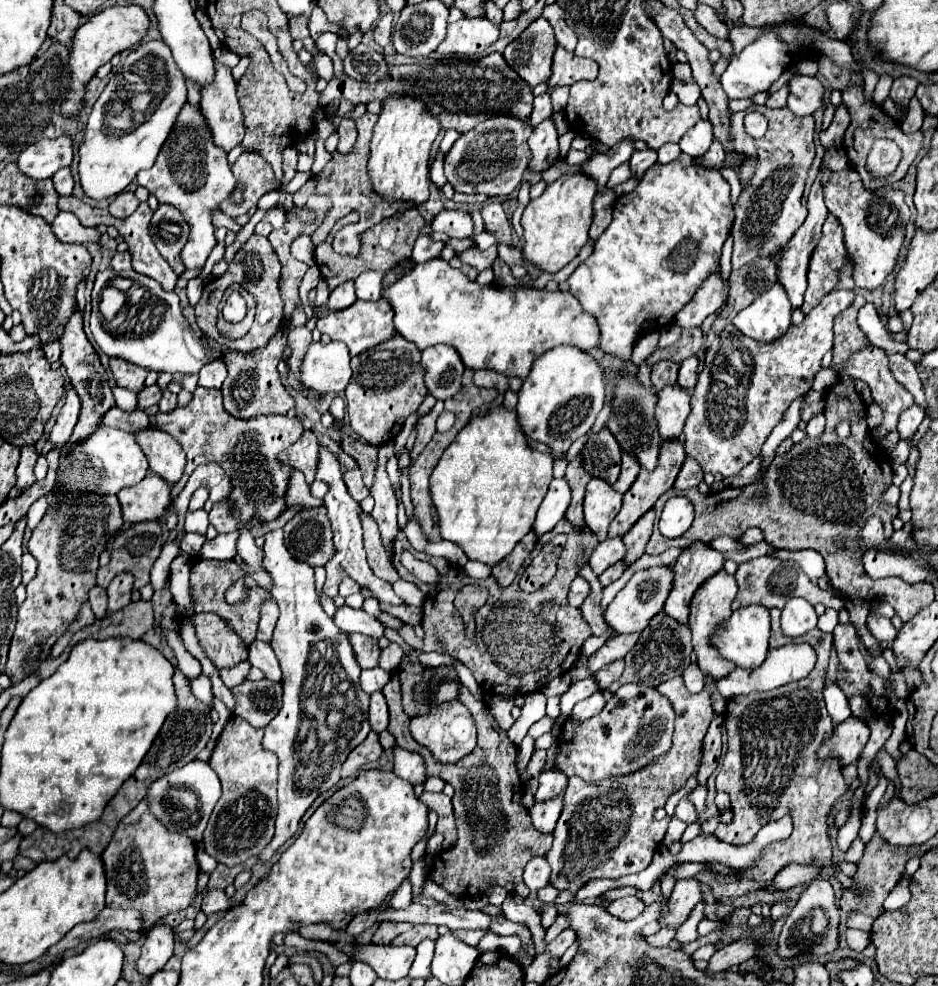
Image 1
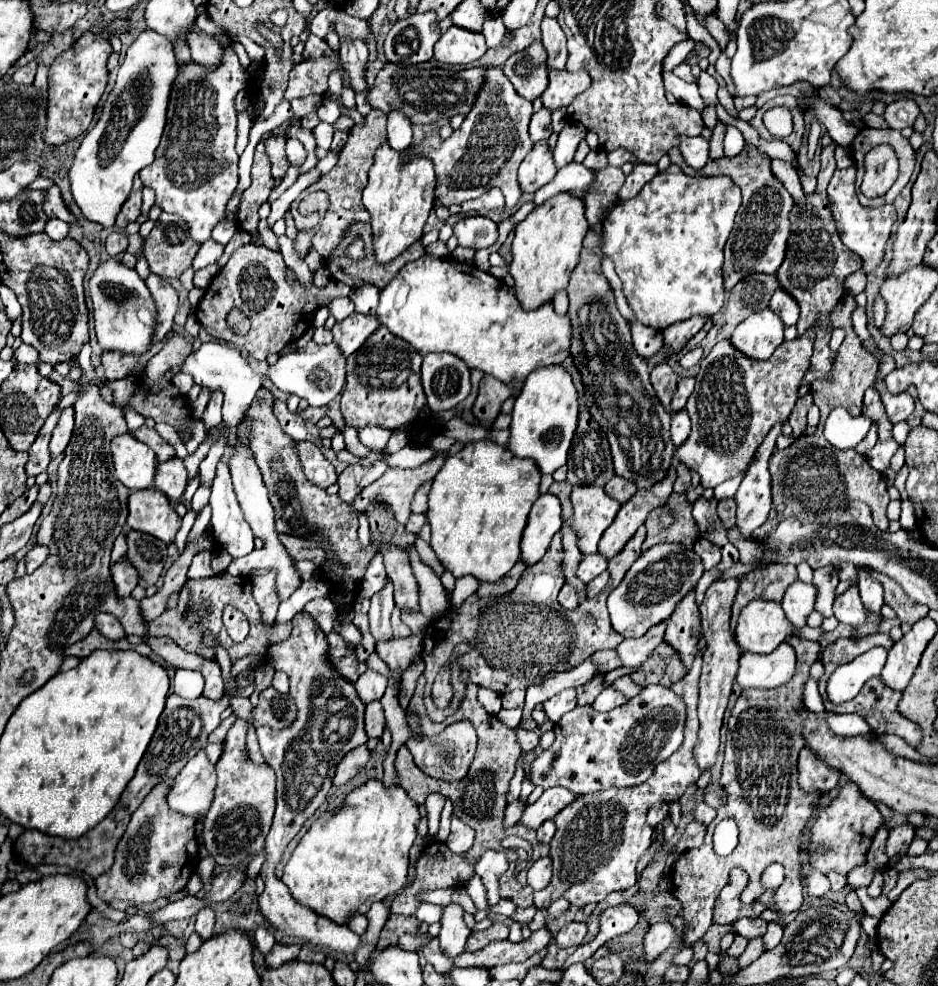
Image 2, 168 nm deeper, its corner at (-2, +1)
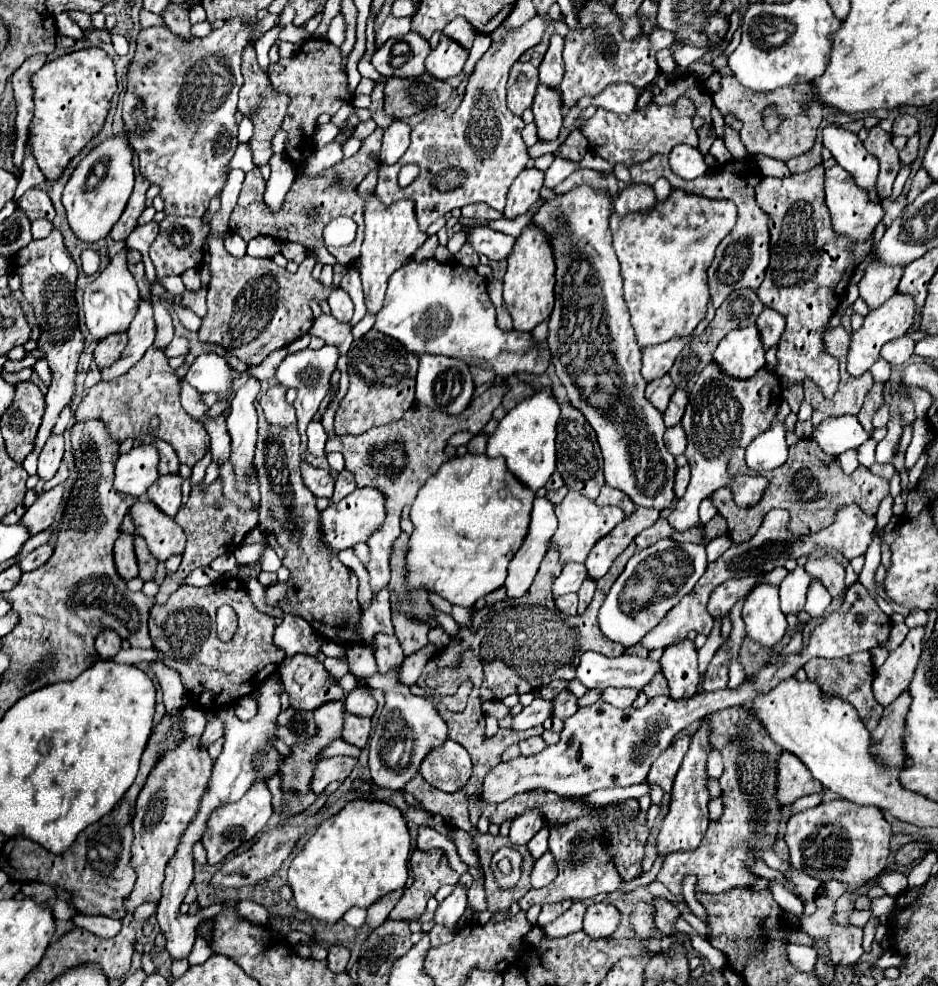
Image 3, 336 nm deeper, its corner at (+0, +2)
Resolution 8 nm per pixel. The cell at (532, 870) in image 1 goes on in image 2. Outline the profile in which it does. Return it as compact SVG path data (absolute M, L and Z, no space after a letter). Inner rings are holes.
M541 857L539 861L535 861L535 863L529 867L527 883L529 883L535 891L541 891L543 887L547 887L549 881L551 881L551 859L549 859L549 857Z

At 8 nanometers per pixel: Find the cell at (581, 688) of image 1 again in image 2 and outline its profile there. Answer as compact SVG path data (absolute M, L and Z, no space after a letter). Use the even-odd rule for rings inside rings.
M575 689L561 691L559 695L555 695L543 703L543 711L553 723L557 723L561 719L561 715L571 711L573 707L575 707Z

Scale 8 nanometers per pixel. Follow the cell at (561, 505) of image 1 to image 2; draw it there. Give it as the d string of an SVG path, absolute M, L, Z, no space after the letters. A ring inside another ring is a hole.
M551 493L541 495L529 513L529 523L521 539L521 561L527 567L541 561L551 543L551 537L561 529L561 525L563 521L559 499Z

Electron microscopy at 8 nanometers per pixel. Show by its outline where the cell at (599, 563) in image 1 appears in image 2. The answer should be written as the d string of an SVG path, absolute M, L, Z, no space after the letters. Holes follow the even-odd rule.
M599 553L595 555L585 555L581 561L579 561L579 567L577 567L577 577L583 581L583 583L589 583L591 579L595 579L599 573L603 573L607 569L607 559L601 557Z

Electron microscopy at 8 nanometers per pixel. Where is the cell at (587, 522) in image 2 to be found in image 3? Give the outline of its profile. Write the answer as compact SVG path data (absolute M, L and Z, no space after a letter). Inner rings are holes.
M569 490L569 494L563 498L563 502L555 506L555 514L559 518L559 528L553 534L551 542L559 546L561 564L585 562L585 558L589 556L595 542L599 538L603 538L605 534L609 534L625 518L621 508L617 508L617 506L597 506L593 500L585 498L577 490Z

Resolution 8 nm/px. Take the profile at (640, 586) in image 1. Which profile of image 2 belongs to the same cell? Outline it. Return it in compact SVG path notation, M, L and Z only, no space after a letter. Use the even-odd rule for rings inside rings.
M663 543L643 551L623 577L621 585L607 597L611 627L623 637L641 637L649 627L665 621L675 611L675 605L697 587L703 571L701 557L681 543Z

